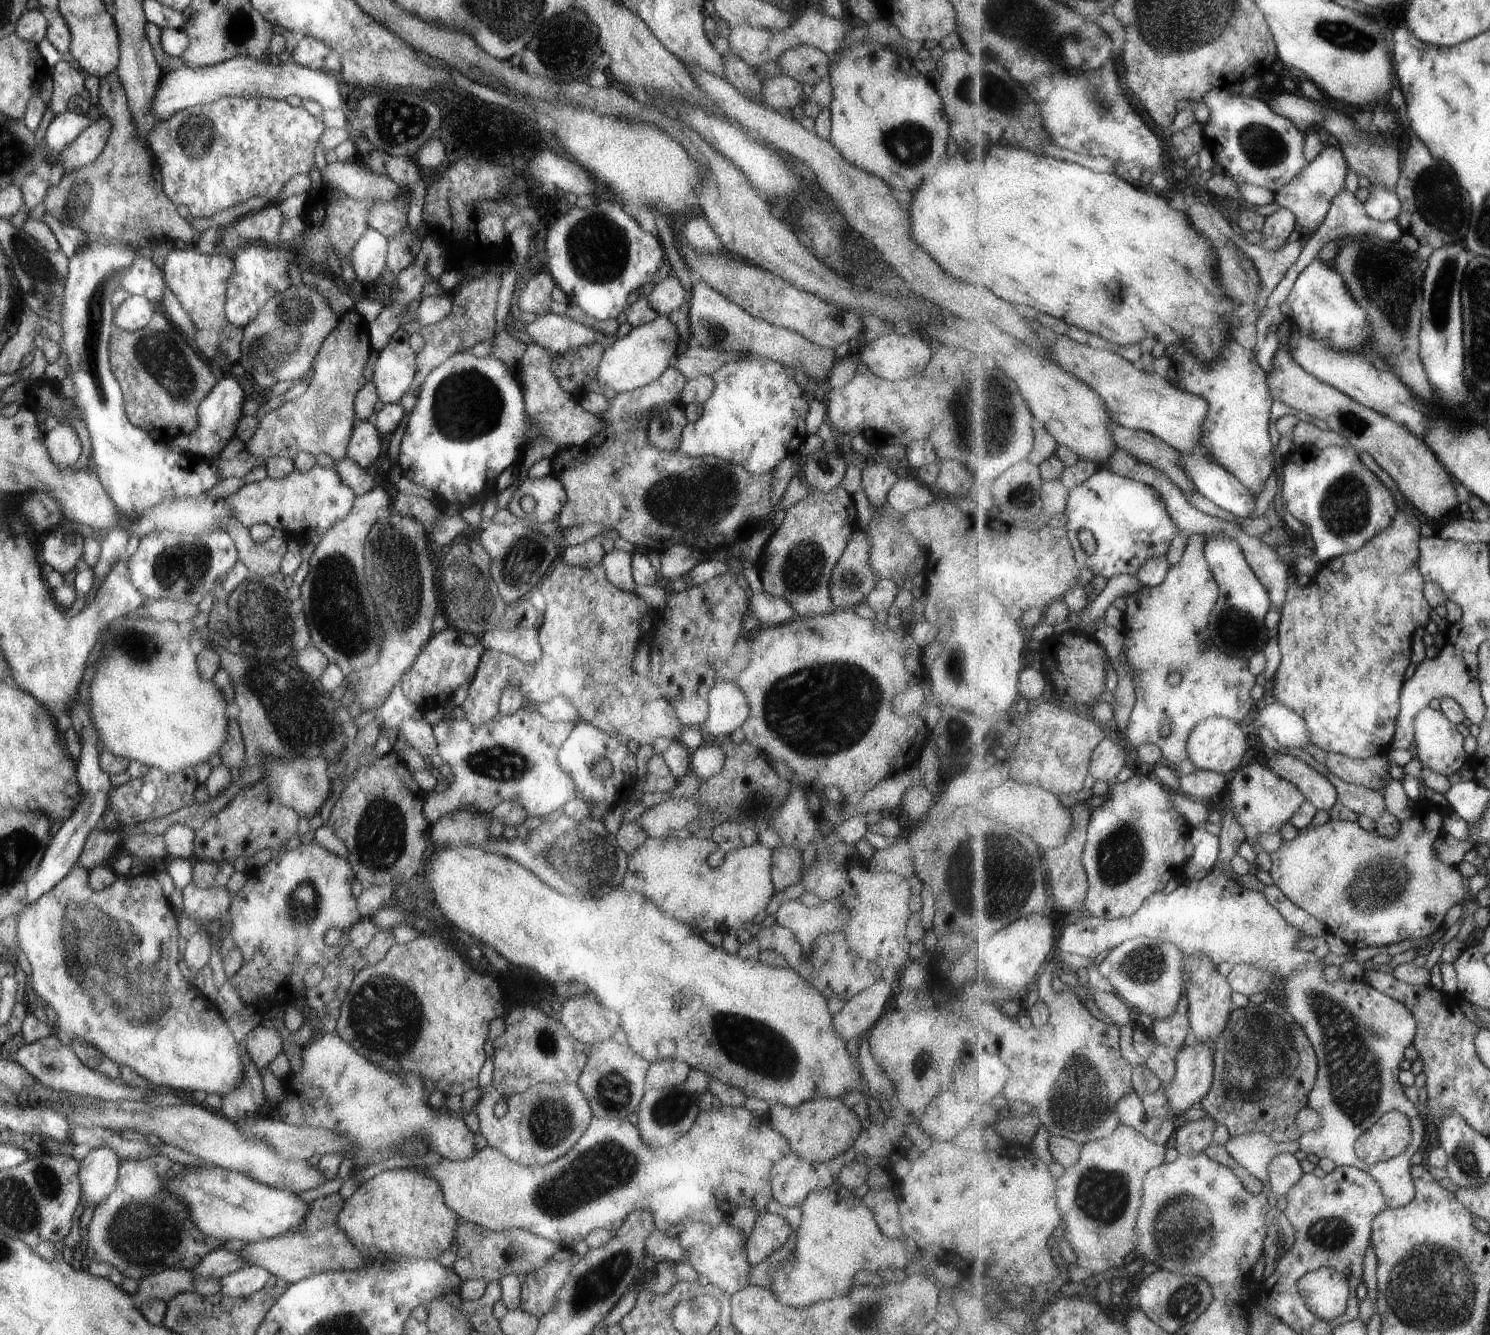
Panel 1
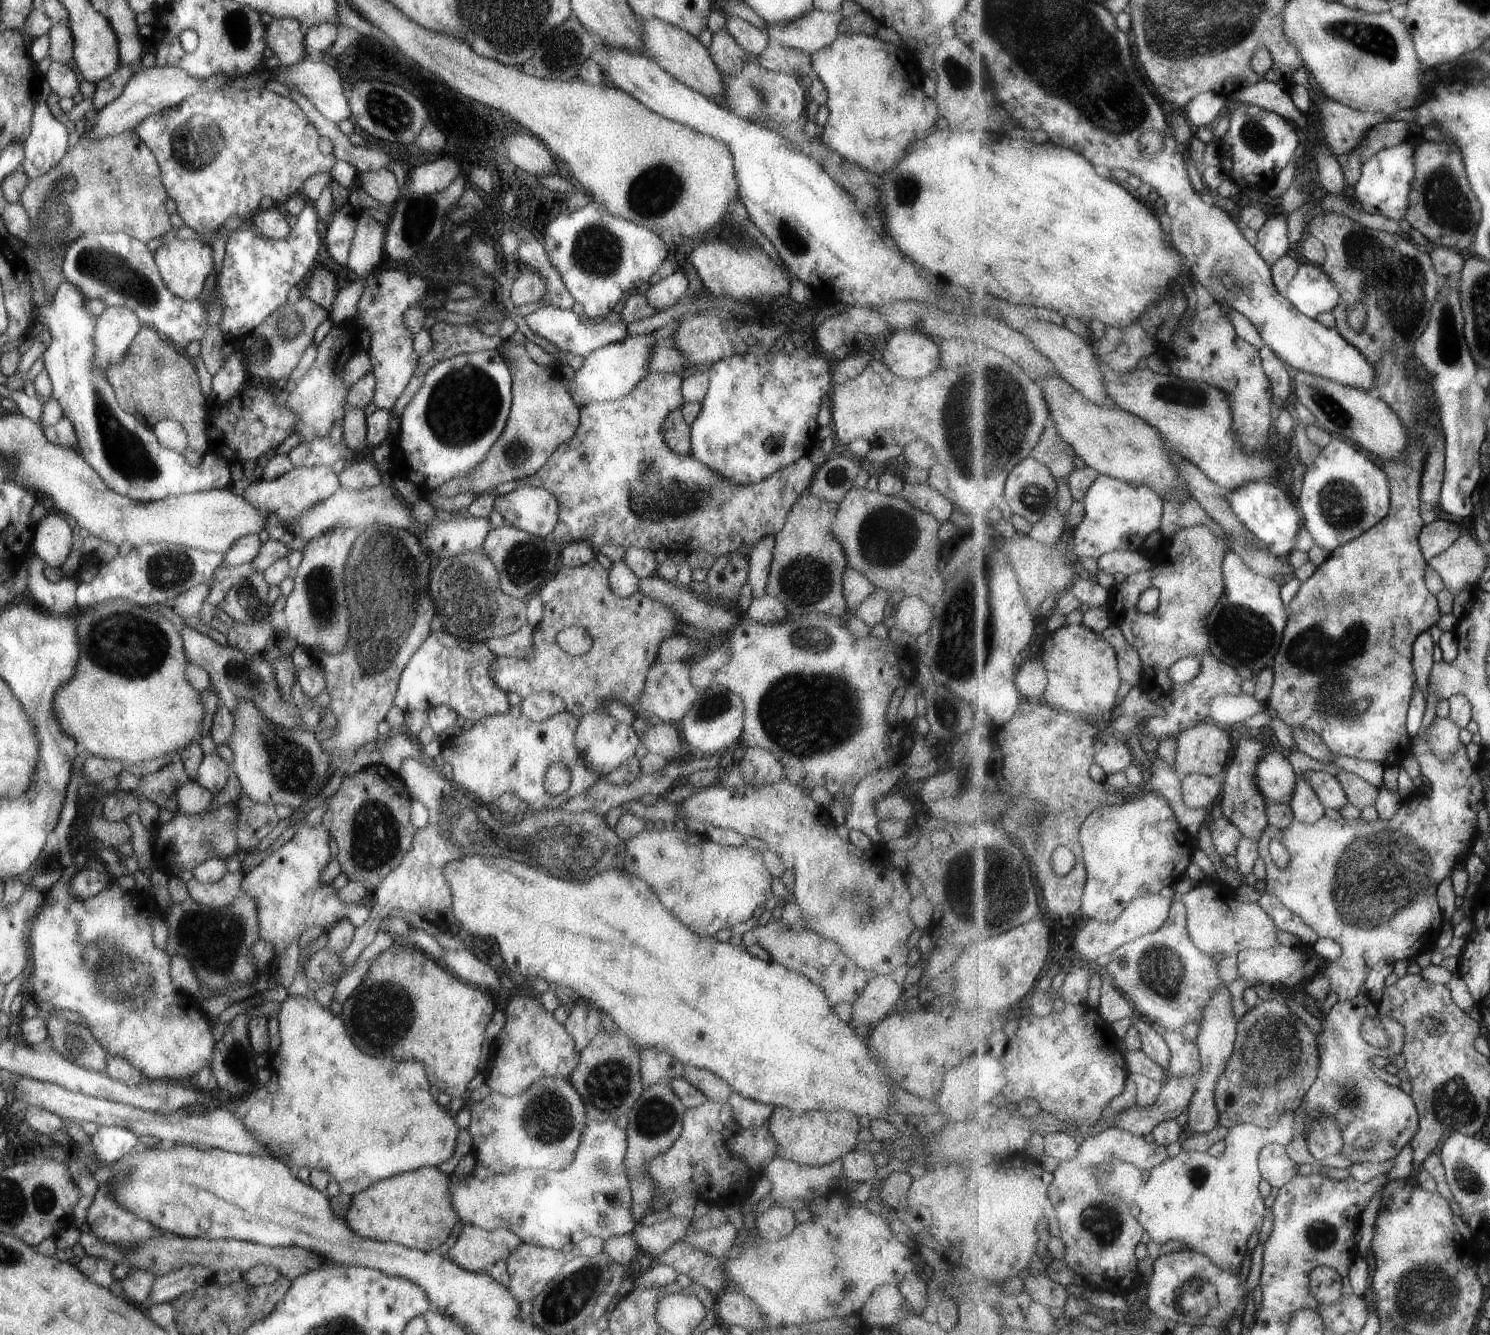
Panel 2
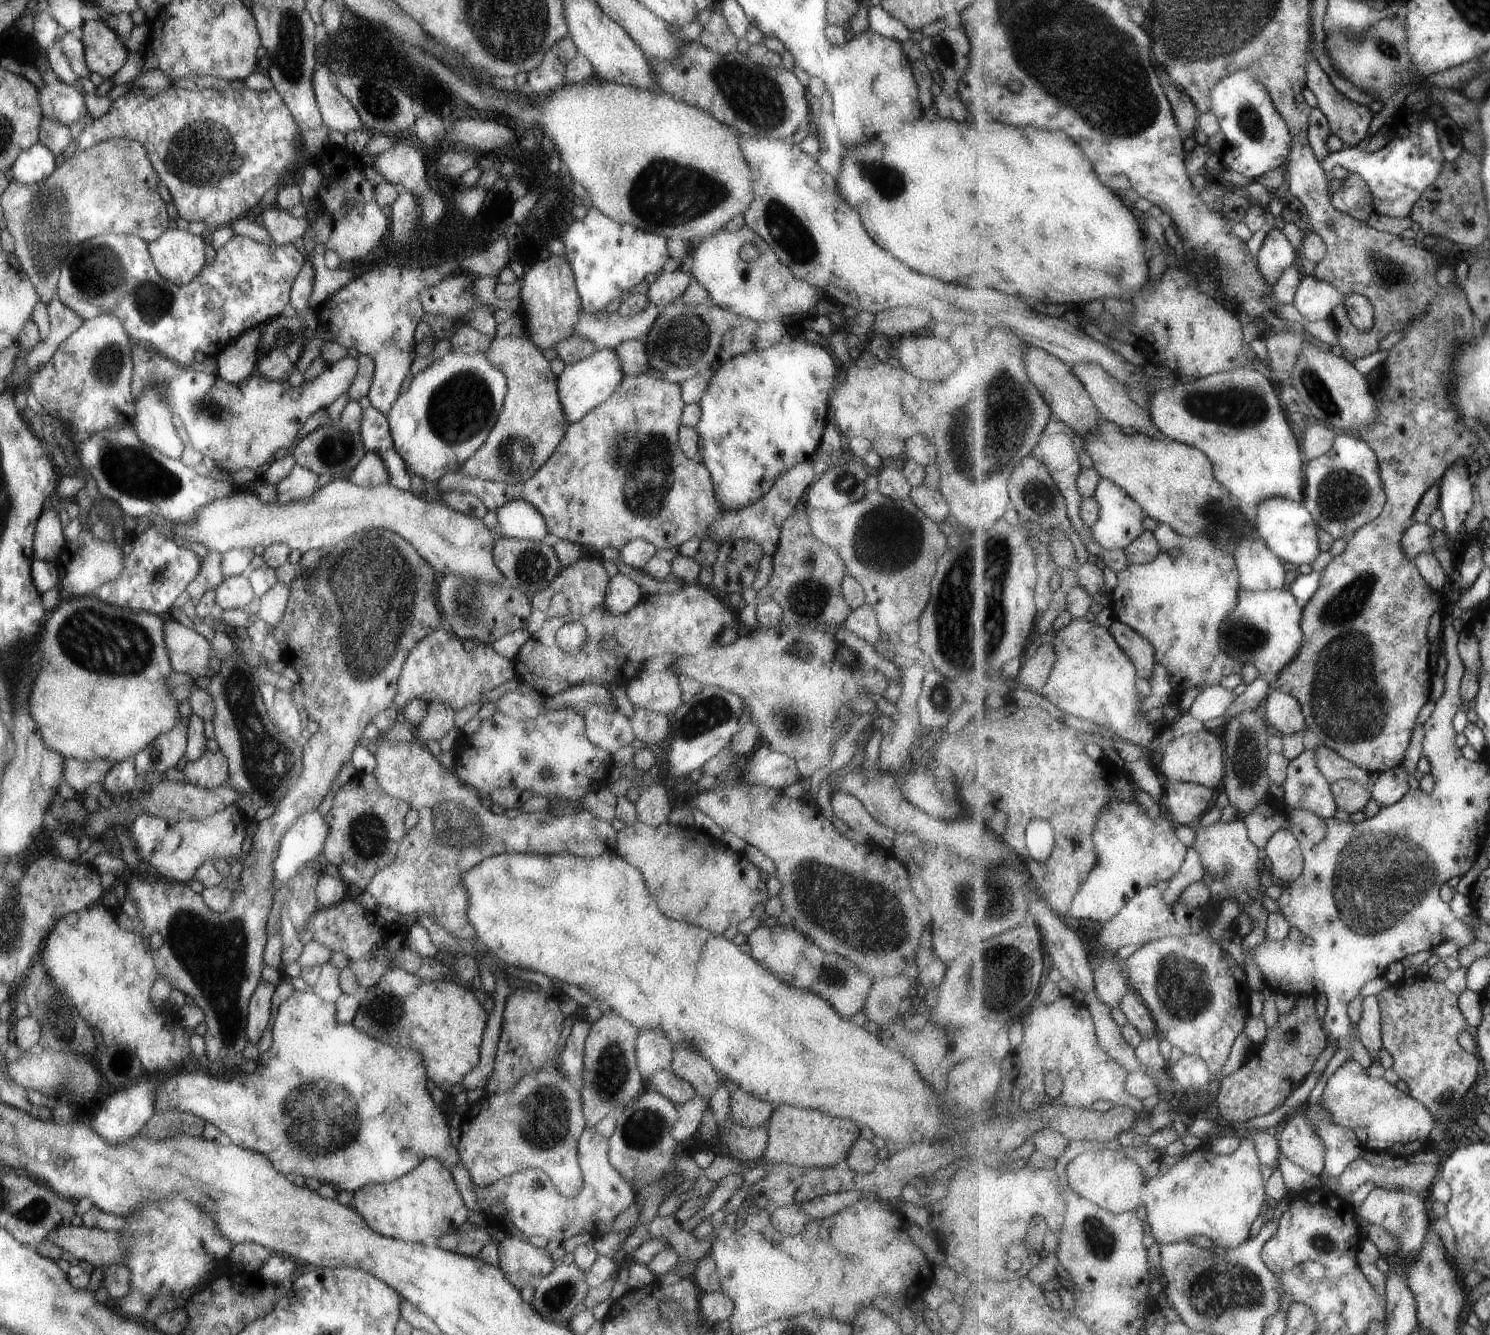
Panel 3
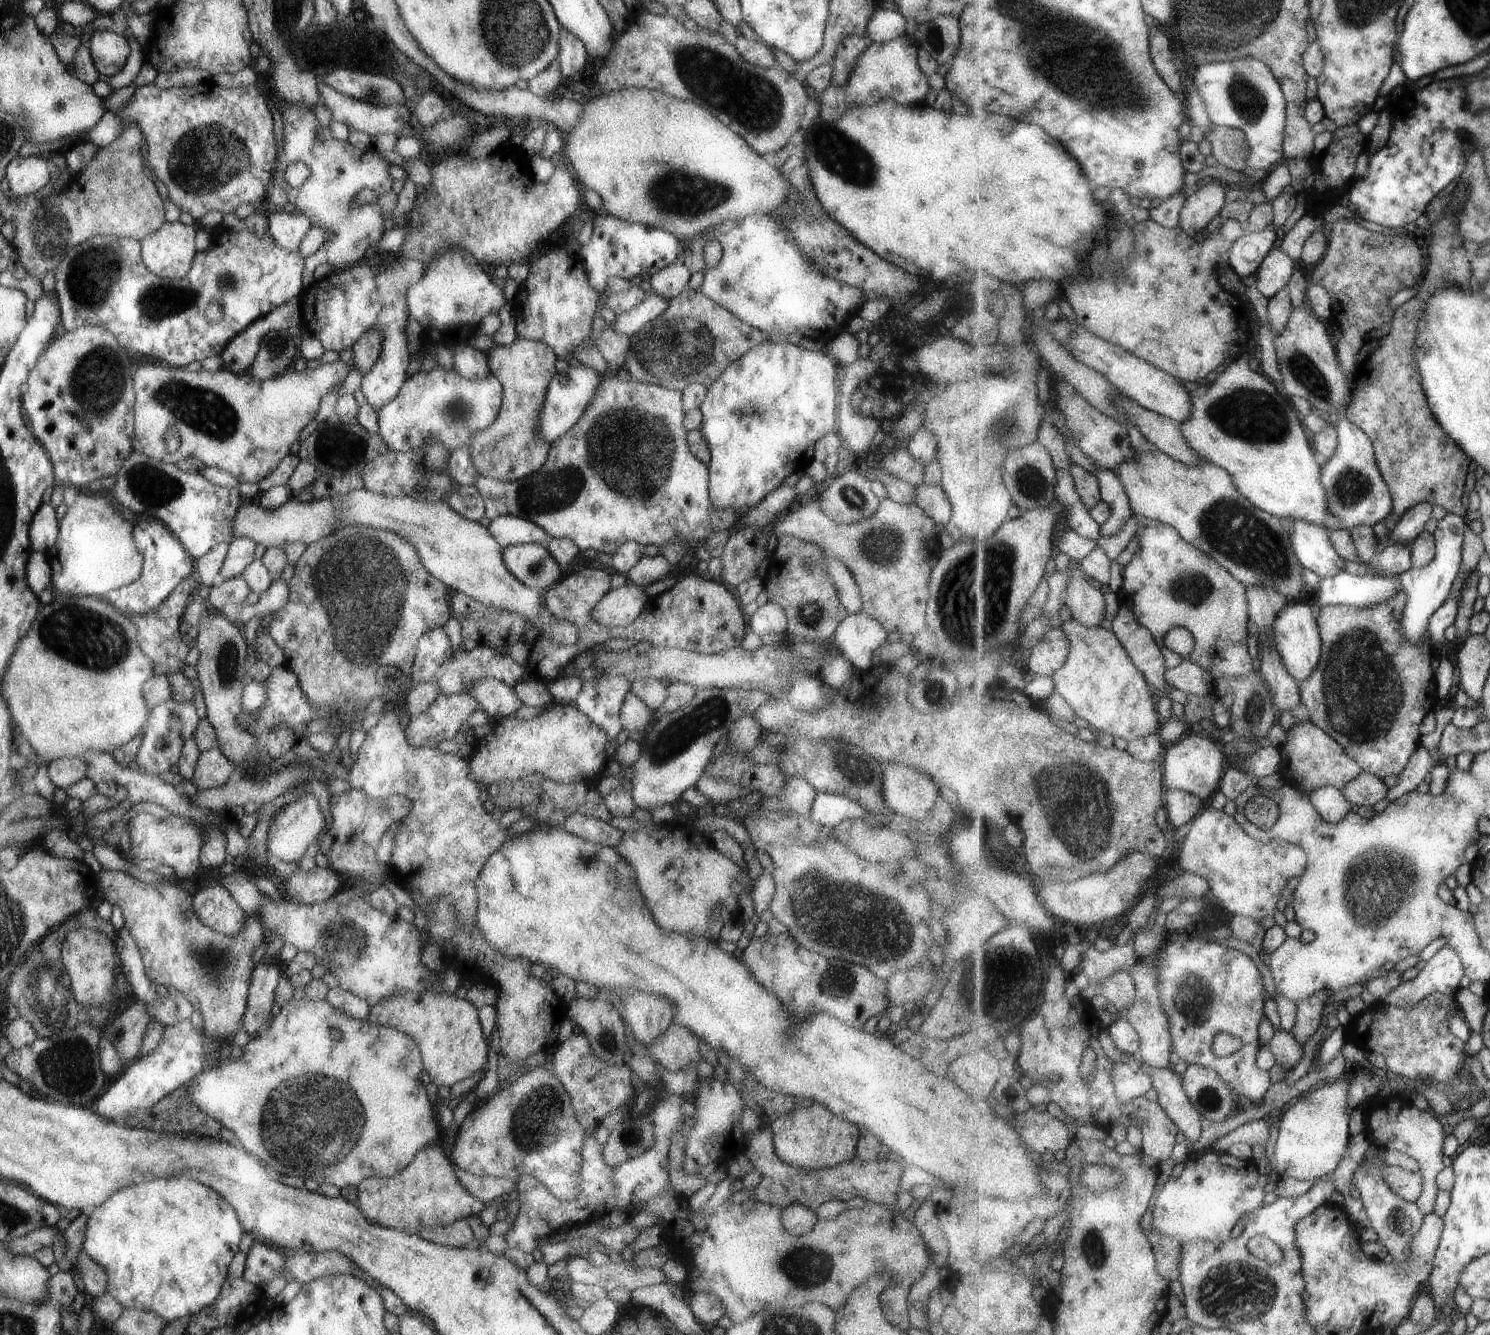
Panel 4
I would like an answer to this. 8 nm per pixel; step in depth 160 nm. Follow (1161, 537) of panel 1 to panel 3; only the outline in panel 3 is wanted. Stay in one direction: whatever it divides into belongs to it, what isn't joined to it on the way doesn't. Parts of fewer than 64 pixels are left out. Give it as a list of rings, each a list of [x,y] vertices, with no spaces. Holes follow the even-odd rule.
[[[1102,478],[1093,498],[1099,504],[1100,509],[1098,519],[1091,527],[1091,531],[1094,539],[1105,549],[1126,549],[1145,532],[1143,520],[1145,520],[1146,512],[1130,493],[1125,492],[1118,484],[1115,484],[1115,481]]]

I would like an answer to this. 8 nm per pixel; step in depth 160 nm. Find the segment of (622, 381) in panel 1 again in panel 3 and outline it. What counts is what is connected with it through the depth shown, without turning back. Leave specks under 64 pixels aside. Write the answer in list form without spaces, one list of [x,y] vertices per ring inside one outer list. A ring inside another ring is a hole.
[[[610,348],[595,349],[589,356],[565,366],[555,378],[556,394],[564,412],[564,419],[569,424],[579,420],[592,408],[609,398],[623,377],[618,356]]]

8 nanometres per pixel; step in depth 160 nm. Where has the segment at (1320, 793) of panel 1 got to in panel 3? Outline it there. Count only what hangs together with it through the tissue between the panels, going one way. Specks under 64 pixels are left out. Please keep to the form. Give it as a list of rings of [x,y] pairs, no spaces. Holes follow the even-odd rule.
[[[1341,779],[1330,783],[1338,807],[1352,815],[1364,810],[1372,798],[1372,789],[1355,781]]]

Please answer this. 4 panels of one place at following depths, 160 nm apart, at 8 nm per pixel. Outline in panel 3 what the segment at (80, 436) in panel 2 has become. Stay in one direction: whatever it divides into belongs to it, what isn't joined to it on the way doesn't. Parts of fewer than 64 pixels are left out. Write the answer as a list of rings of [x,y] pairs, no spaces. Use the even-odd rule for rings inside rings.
[[[121,423],[114,431],[103,431],[101,435],[89,435],[80,444],[78,458],[85,470],[91,474],[100,496],[111,499],[122,510],[128,521],[136,517],[155,513],[171,519],[172,523],[182,525],[192,523],[196,512],[211,500],[227,496],[236,489],[226,477],[214,479],[207,475],[199,475],[194,469],[185,466],[179,459],[170,459],[157,450],[143,444],[138,439],[136,430],[131,423]]]

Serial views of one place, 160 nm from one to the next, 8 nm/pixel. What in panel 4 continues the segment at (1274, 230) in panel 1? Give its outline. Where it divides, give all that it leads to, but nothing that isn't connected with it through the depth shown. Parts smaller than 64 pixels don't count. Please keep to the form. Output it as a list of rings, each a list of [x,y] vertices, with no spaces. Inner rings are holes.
[[[1279,245],[1275,246],[1265,257],[1256,274],[1256,286],[1267,299],[1288,286],[1295,272],[1295,261],[1293,260],[1294,258],[1287,255]]]

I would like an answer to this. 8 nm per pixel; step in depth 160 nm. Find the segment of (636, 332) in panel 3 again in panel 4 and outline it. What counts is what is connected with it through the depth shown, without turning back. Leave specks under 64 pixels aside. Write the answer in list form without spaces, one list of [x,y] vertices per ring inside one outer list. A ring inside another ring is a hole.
[[[648,293],[647,296],[633,308],[616,315],[614,321],[608,326],[611,330],[631,336],[637,329],[650,323],[656,316],[659,316],[667,308],[667,299],[662,299],[655,293]]]

